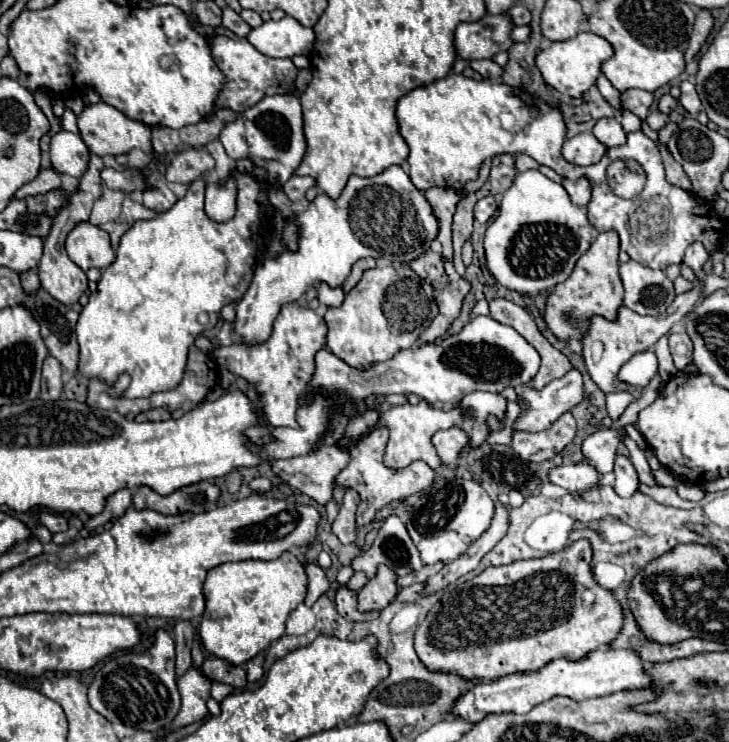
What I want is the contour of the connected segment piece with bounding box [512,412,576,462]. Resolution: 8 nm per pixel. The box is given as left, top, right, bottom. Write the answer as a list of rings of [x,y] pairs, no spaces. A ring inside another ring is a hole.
[[[566,412],[550,428],[542,432],[514,432],[512,448],[524,460],[542,462],[562,452],[572,442],[574,434],[576,434],[576,422],[572,414]]]

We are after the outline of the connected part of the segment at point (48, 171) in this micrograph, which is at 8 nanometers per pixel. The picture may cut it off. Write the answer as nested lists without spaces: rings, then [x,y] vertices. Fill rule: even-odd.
[[[46,166],[46,168],[40,170],[40,174],[38,174],[32,182],[24,184],[24,186],[14,194],[14,200],[26,198],[26,196],[34,196],[34,194],[46,194],[46,192],[50,192],[50,190],[60,188],[60,184],[62,184],[62,174],[56,172],[52,166]]]

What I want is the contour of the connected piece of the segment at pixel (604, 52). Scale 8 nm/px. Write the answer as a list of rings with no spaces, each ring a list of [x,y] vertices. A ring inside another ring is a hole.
[[[580,32],[570,40],[552,42],[548,48],[540,50],[536,54],[536,68],[540,70],[540,74],[548,86],[558,90],[560,94],[580,98],[582,92],[586,92],[596,82],[596,78],[600,74],[600,64],[604,60],[608,60],[610,56],[612,56],[612,46],[604,38],[600,38],[592,32]]]

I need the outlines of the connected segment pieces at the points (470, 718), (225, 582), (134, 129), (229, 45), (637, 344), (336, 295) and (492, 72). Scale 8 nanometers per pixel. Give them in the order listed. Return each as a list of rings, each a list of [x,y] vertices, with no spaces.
[[[598,648],[596,652],[584,656],[584,660],[552,660],[552,664],[546,664],[536,672],[518,672],[512,676],[498,678],[494,682],[478,682],[454,700],[450,714],[464,722],[478,722],[488,714],[504,714],[504,712],[526,714],[536,704],[542,704],[554,696],[586,700],[596,696],[608,696],[620,690],[630,688],[634,690],[646,686],[650,686],[650,678],[644,674],[642,660],[634,650]]]
[[[282,552],[276,560],[244,560],[212,568],[202,588],[206,598],[206,610],[200,622],[202,646],[234,666],[244,664],[284,634],[286,618],[304,602],[306,590],[308,578],[304,564],[292,552]]]
[[[98,102],[94,106],[88,106],[82,110],[82,114],[78,116],[78,128],[80,128],[80,136],[86,142],[86,146],[98,154],[98,156],[106,156],[106,154],[126,154],[132,148],[140,148],[146,154],[152,154],[152,132],[144,122],[138,120],[130,120],[128,116],[124,116],[122,112],[118,112],[116,108]]]
[[[214,36],[210,40],[212,58],[226,76],[226,84],[222,92],[218,94],[216,108],[232,108],[234,112],[244,112],[244,108],[250,108],[256,104],[256,100],[262,100],[270,94],[290,94],[294,92],[294,82],[298,76],[298,68],[292,64],[292,60],[278,60],[264,56],[258,52],[246,38],[226,38],[226,36]]]
[[[698,272],[698,282],[694,284],[692,290],[684,292],[684,294],[678,294],[674,298],[674,302],[668,306],[668,310],[660,316],[640,316],[636,312],[632,312],[630,308],[622,306],[620,312],[618,312],[618,322],[608,322],[600,316],[594,316],[592,322],[590,322],[590,330],[588,330],[588,336],[582,340],[584,344],[584,362],[586,362],[586,370],[590,374],[590,378],[598,384],[600,390],[604,392],[618,392],[618,390],[628,390],[628,392],[634,392],[636,388],[632,386],[626,386],[626,384],[620,384],[616,380],[616,374],[618,370],[632,358],[636,356],[636,352],[644,352],[644,350],[650,350],[664,334],[668,334],[672,330],[672,326],[676,322],[680,322],[692,308],[694,304],[698,302],[698,298],[702,296],[702,290],[704,290],[704,278],[706,274],[704,272]]]
[[[320,284],[318,286],[318,300],[324,306],[340,306],[344,300],[344,292],[342,292],[342,288],[328,288],[328,284]]]
[[[470,60],[470,68],[476,70],[478,74],[482,74],[484,78],[502,74],[502,68],[496,62],[492,62],[492,60]]]

